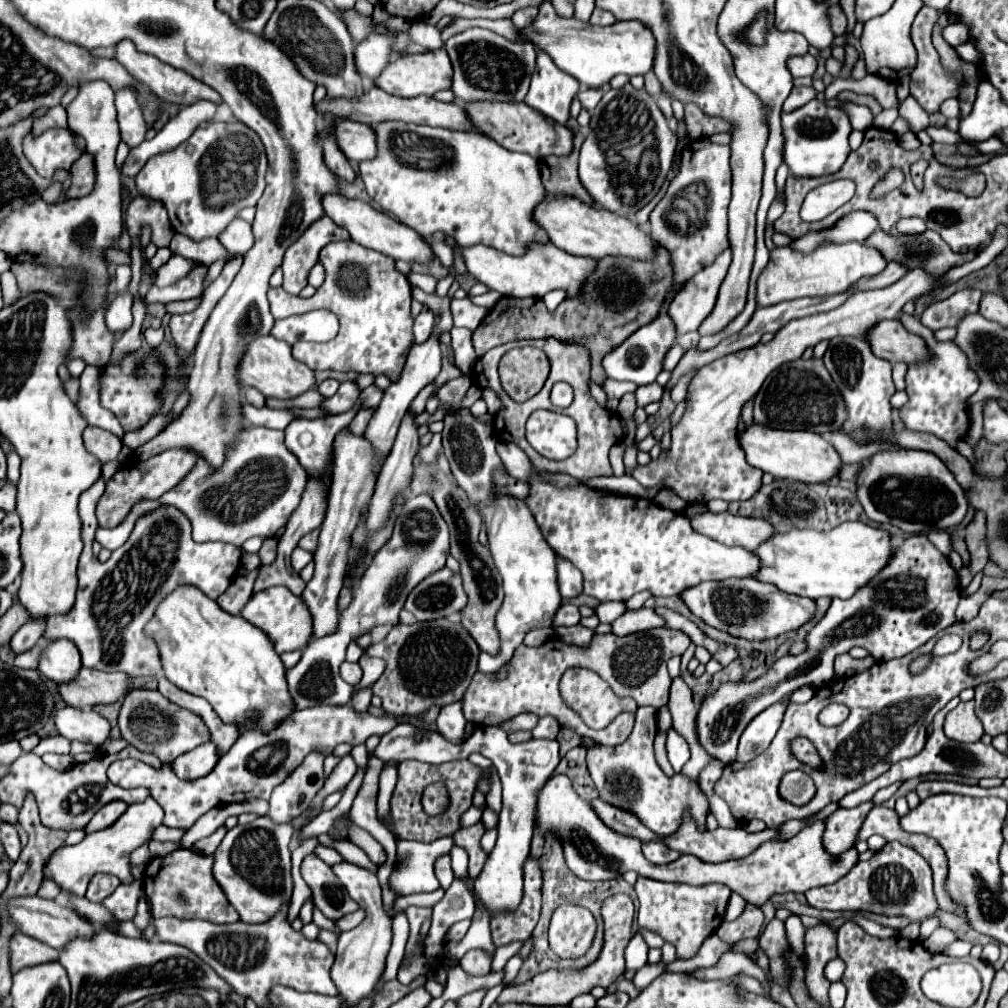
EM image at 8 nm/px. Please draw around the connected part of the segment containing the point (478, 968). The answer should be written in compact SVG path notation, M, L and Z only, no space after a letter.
M477 949L475 955L465 955L459 961L459 967L469 975L487 975L487 969L491 969L491 957L485 951Z

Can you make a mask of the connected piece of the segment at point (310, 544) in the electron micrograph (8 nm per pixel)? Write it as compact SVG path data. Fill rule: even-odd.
M313 529L311 533L303 535L301 541L299 541L299 547L301 547L301 549L307 549L307 551L313 553L315 547L317 547L317 535L319 535L319 529Z

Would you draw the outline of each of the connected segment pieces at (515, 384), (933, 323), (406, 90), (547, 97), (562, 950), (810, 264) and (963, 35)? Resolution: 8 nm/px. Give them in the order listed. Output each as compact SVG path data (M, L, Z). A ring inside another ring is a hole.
M515 347L499 361L499 379L503 391L517 403L531 399L541 391L549 377L547 355L537 347Z
M963 289L945 301L931 303L923 311L921 323L935 331L941 327L955 327L959 323L959 317L965 317L967 313L977 313L981 295L983 293L979 289Z
M445 49L437 51L423 51L423 53L411 53L393 59L383 73L375 79L375 85L383 91L397 95L397 97L417 97L417 95L435 95L441 89L451 89L451 61L447 57Z
M547 53L537 55L537 71L533 73L525 103L545 117L565 125L569 119L569 107L579 91L579 83L555 67Z
M561 905L551 917L549 945L563 959L587 953L595 937L595 917L585 907Z
M857 241L847 243L821 243L811 253L799 253L791 247L775 247L769 251L769 263L757 279L755 301L759 307L769 307L781 301L815 295L847 293L861 277L879 275L887 267L887 259L875 247Z
M955 22L945 27L943 37L946 42L955 48L965 41L969 41L969 25L965 23Z

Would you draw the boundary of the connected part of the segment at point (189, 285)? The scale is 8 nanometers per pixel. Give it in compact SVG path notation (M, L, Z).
M197 265L197 269L191 269L183 281L157 289L157 285L151 287L149 295L143 299L145 303L161 301L161 303L171 303L171 301L189 301L189 299L199 299L203 295L203 277L207 277L207 265Z

